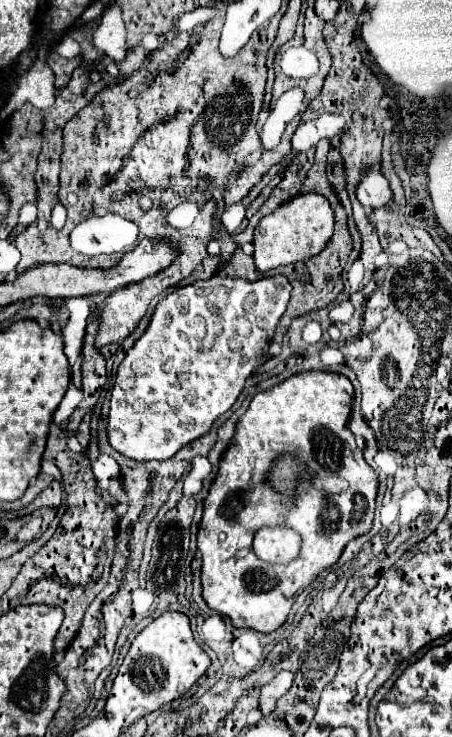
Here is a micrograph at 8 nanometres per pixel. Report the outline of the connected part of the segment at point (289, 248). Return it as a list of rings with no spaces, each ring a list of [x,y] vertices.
[[[301,193],[295,199],[279,205],[273,213],[259,219],[255,227],[255,267],[265,273],[269,269],[305,261],[317,255],[333,233],[333,209],[329,201],[319,193]]]

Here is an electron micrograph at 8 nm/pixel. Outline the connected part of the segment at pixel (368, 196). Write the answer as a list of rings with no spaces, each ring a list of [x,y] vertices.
[[[369,169],[365,179],[357,187],[357,199],[365,209],[379,209],[389,205],[393,193],[389,189],[387,179],[379,173],[379,169]]]

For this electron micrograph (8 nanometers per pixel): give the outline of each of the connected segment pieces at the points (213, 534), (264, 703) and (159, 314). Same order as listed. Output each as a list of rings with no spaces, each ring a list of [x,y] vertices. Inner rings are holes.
[[[303,371],[291,375],[273,389],[257,393],[245,415],[239,419],[233,437],[235,443],[231,443],[221,457],[219,473],[205,499],[203,519],[197,533],[197,547],[203,555],[203,599],[213,611],[231,617],[235,627],[273,633],[285,623],[293,601],[301,595],[301,591],[305,591],[321,571],[337,563],[345,545],[355,537],[369,533],[377,497],[377,473],[365,463],[363,453],[357,449],[353,433],[347,427],[351,407],[353,385],[345,375],[329,371]],[[283,453],[295,453],[301,463],[307,459],[307,475],[301,477],[299,495],[295,497],[297,505],[289,509],[285,509],[285,503],[261,503],[261,499],[269,495],[265,475],[269,473],[273,459]],[[273,525],[289,527],[301,535],[301,553],[295,561],[285,565],[267,563],[253,553],[253,535],[261,527]]]
[[[281,671],[273,681],[269,681],[267,685],[261,687],[261,699],[259,699],[259,709],[263,713],[263,717],[271,715],[275,711],[277,699],[283,697],[293,683],[293,675],[289,671]]]
[[[221,273],[167,295],[157,305],[143,337],[127,351],[117,369],[107,425],[109,443],[129,459],[169,459],[181,447],[209,433],[213,421],[231,409],[245,385],[245,379],[255,371],[255,367],[267,361],[267,349],[275,327],[285,313],[289,295],[291,285],[283,275],[245,281]]]

